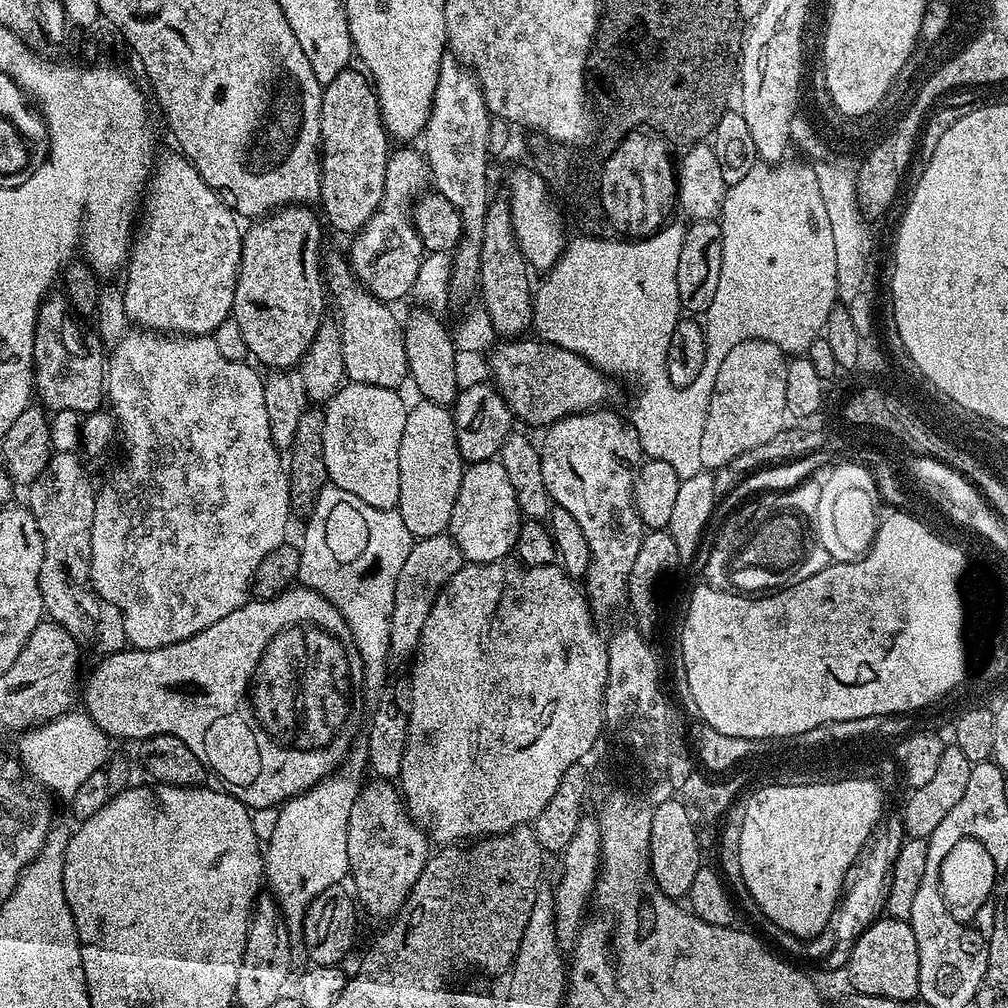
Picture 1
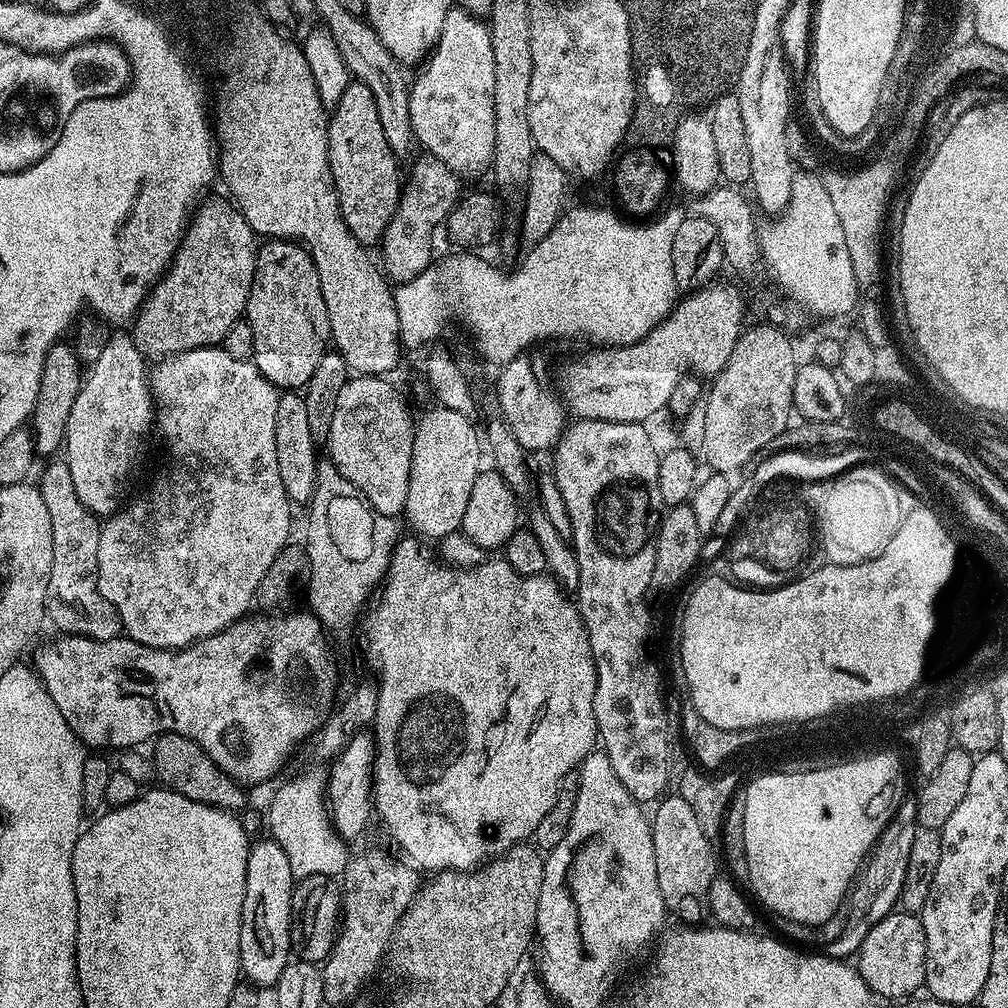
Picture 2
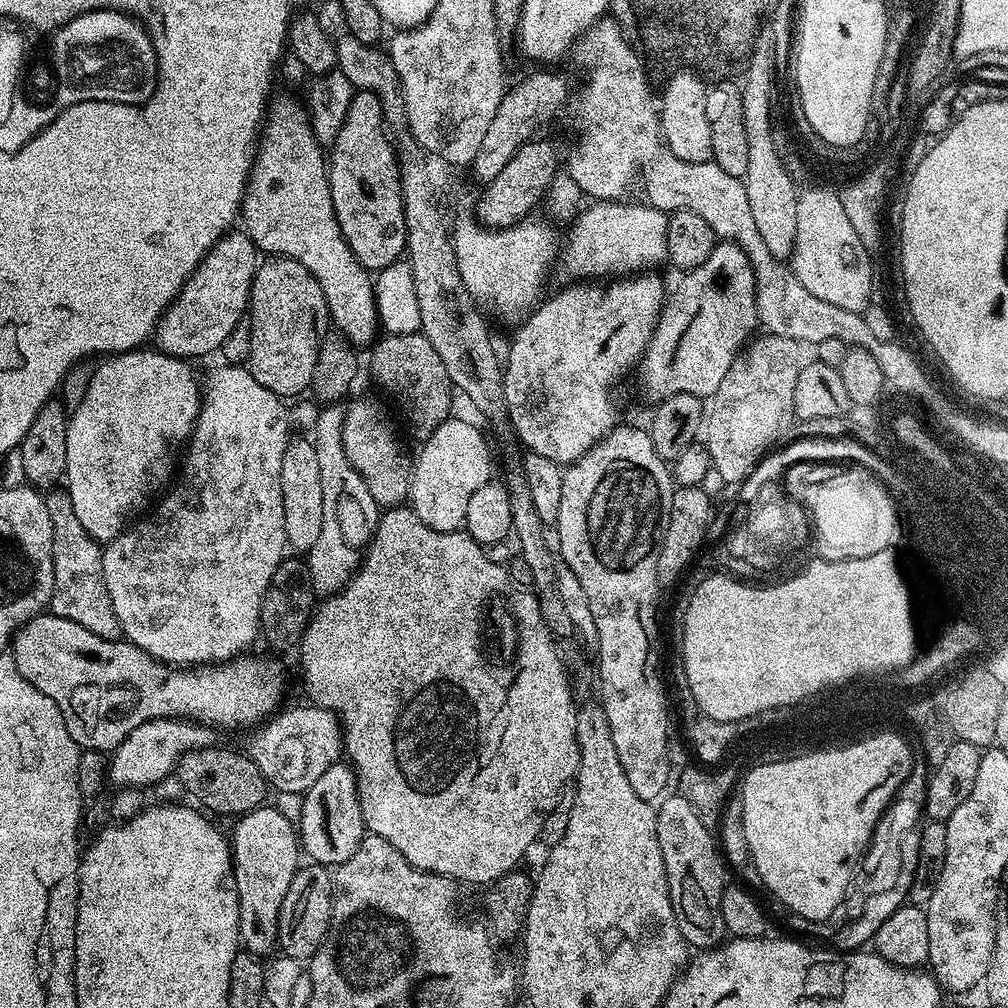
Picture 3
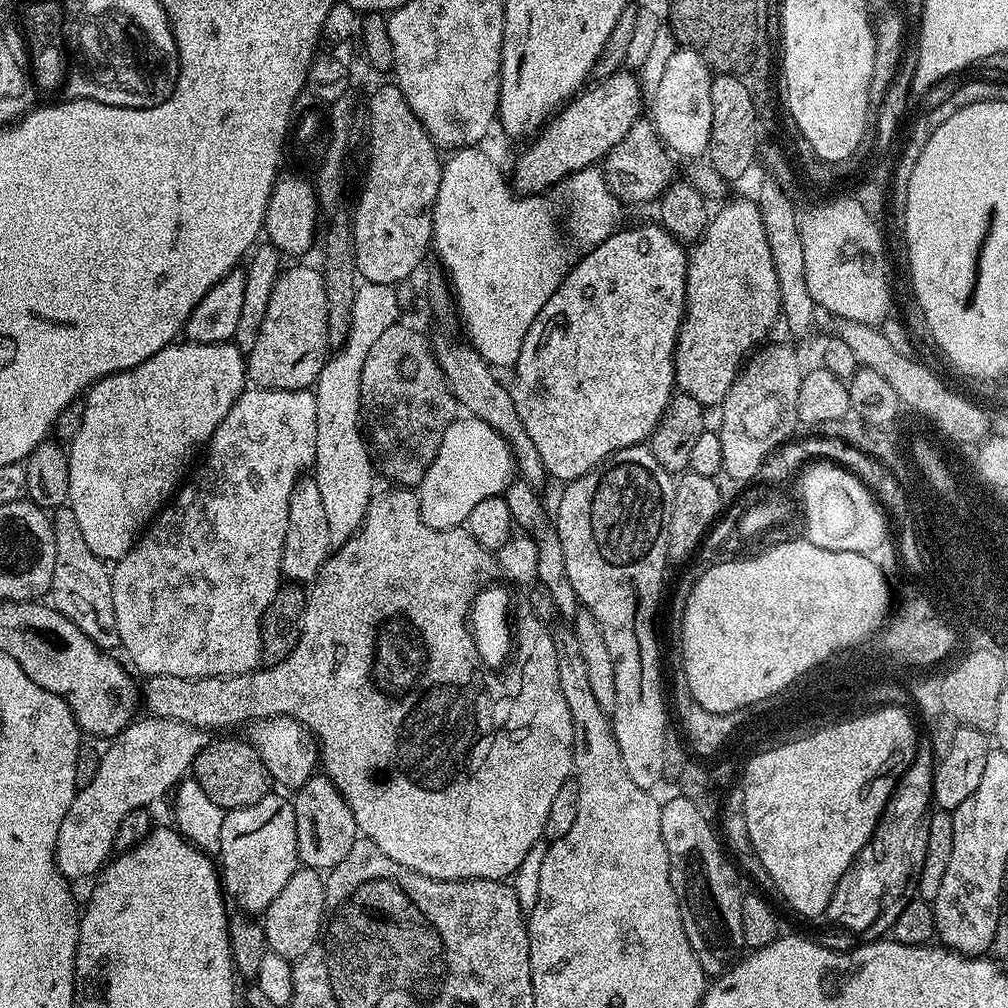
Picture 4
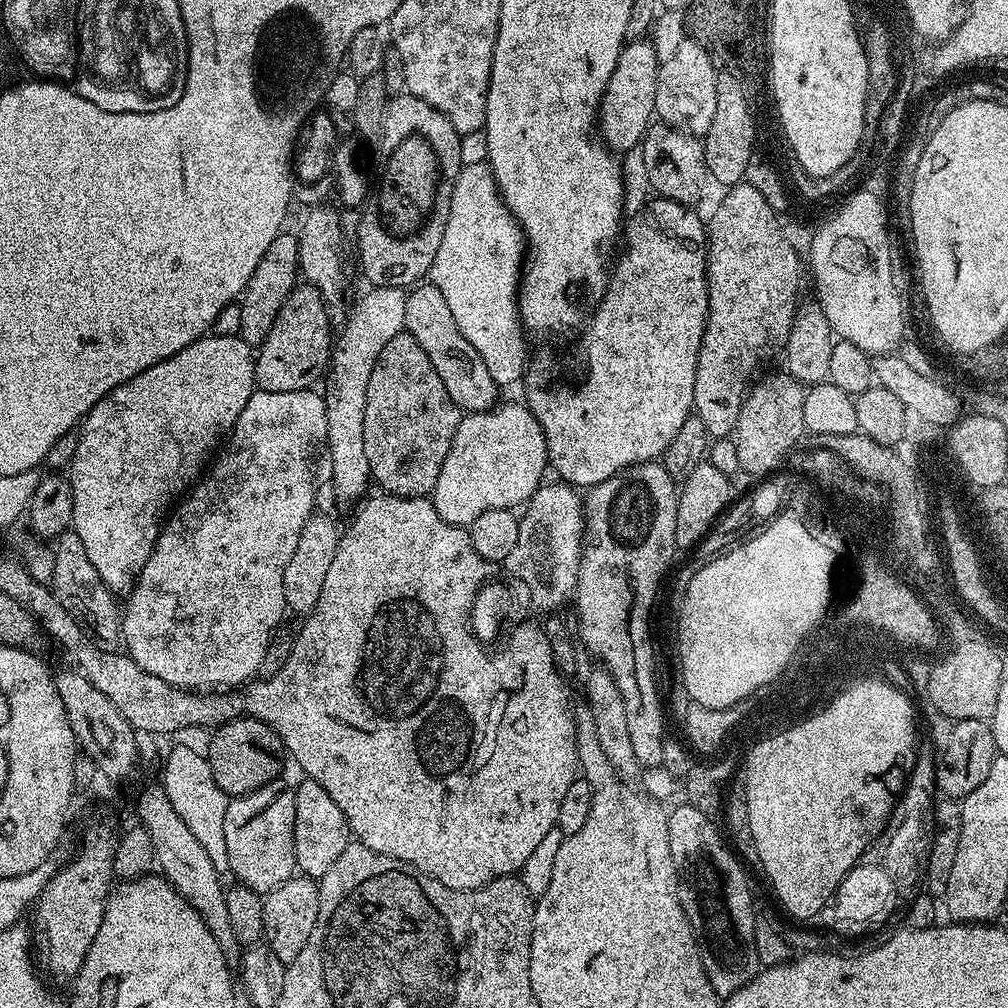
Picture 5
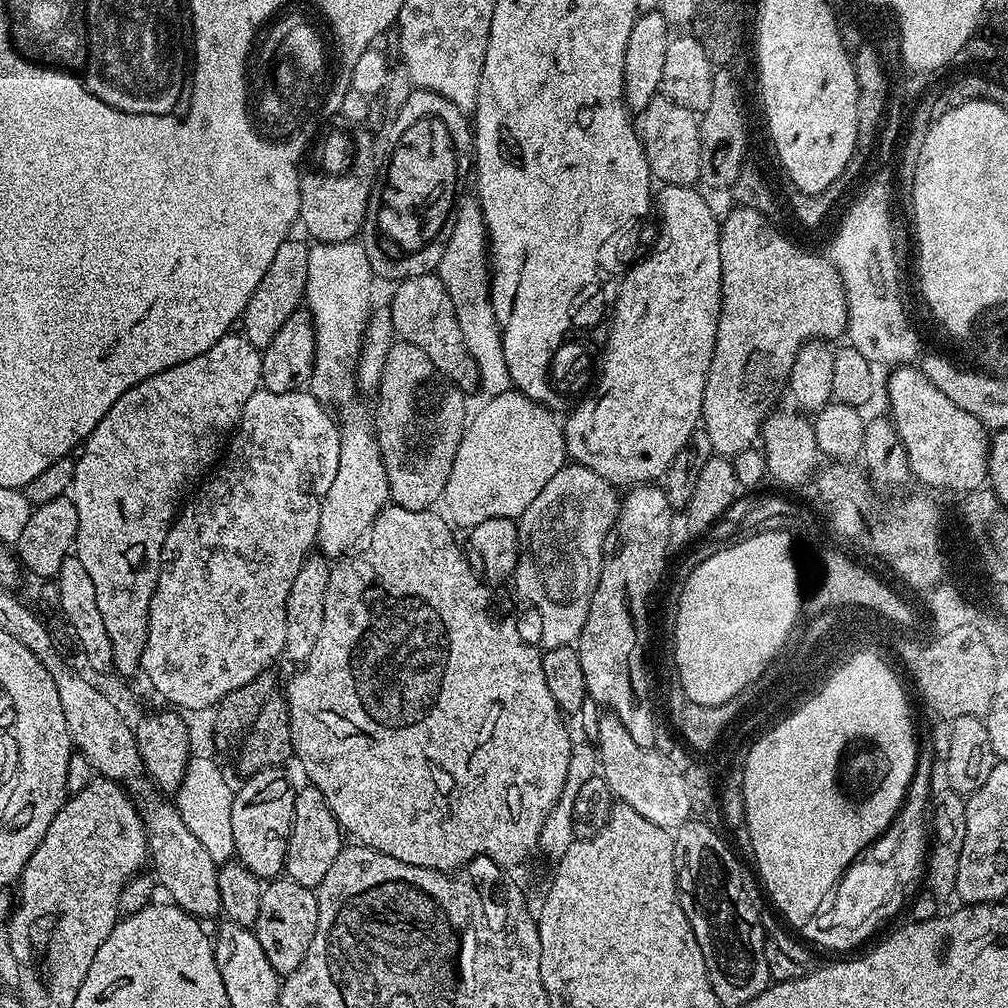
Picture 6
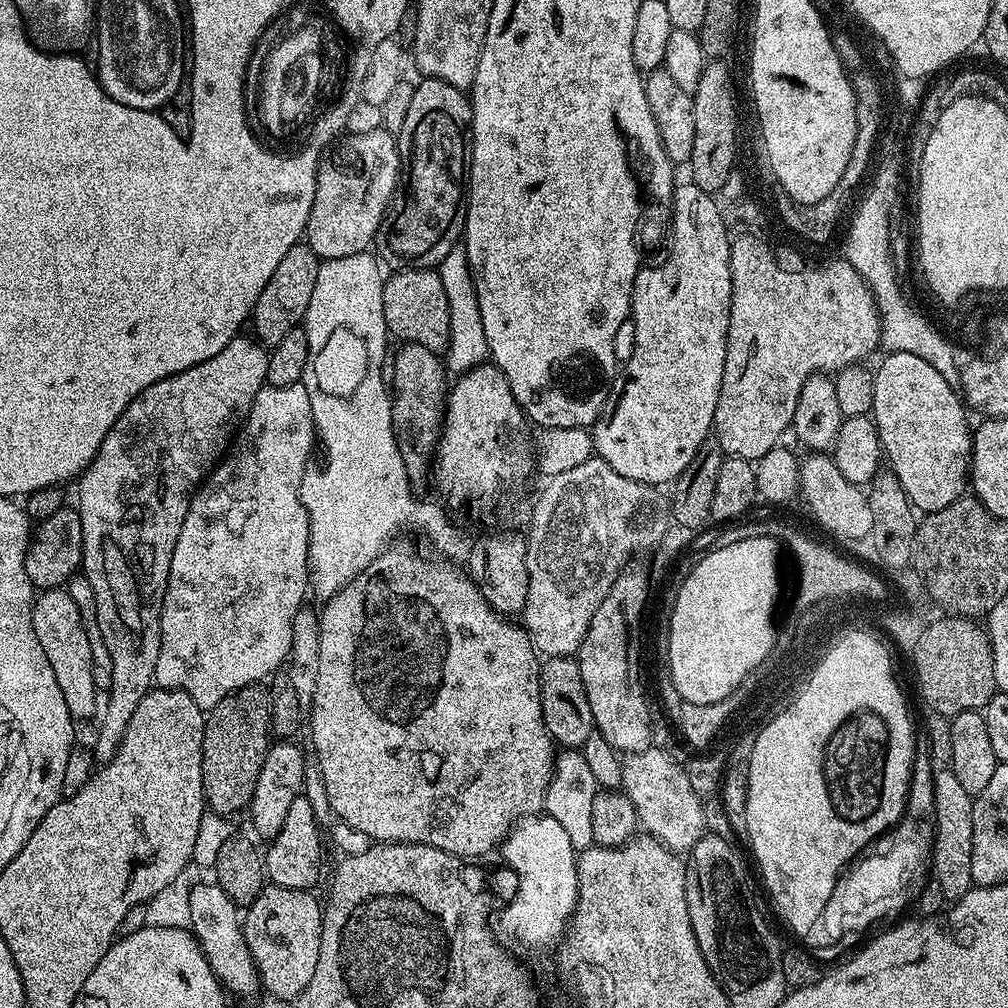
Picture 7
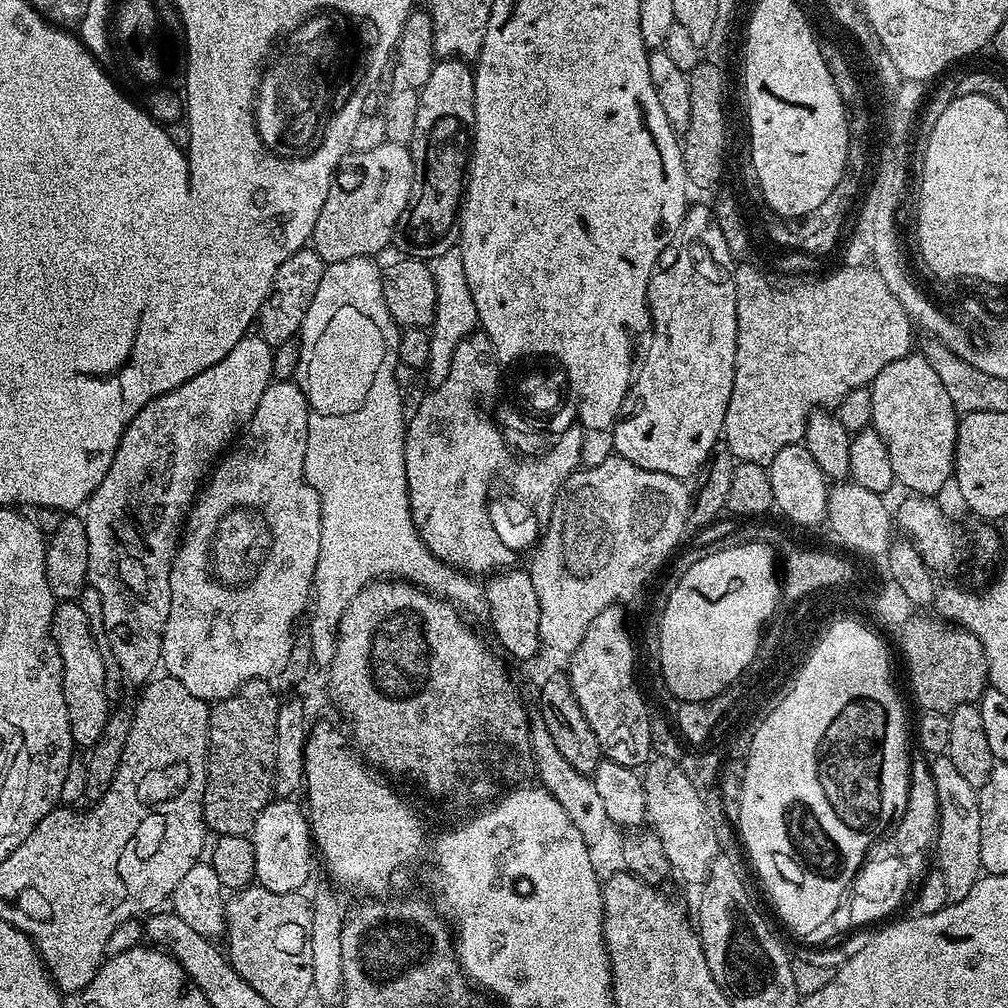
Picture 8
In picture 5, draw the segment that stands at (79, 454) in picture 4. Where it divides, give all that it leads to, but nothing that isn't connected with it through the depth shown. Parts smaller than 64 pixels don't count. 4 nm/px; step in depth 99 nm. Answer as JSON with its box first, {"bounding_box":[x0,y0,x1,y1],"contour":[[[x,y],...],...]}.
{"bounding_box":[70,334,255,594],"contour":[[[209,334],[186,346],[186,350],[178,350],[178,354],[150,366],[150,370],[142,370],[130,382],[110,390],[110,394],[88,411],[78,432],[80,440],[70,467],[74,494],[72,528],[82,538],[82,546],[94,570],[98,570],[98,578],[106,582],[111,592],[127,594],[136,585],[160,537],[166,513],[205,471],[204,459],[221,447],[222,438],[231,433],[255,388],[254,349],[239,335]]]}

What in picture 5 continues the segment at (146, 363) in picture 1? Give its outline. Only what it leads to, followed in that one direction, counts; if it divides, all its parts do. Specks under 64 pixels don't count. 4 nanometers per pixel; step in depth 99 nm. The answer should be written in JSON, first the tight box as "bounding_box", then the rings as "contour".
{"bounding_box":[122,390,332,690],"contour":[[[316,390],[253,391],[250,402],[246,402],[246,410],[238,414],[238,422],[232,427],[222,451],[215,457],[215,460],[216,465],[213,468],[211,465],[203,479],[171,509],[170,515],[160,529],[160,537],[156,539],[156,545],[152,548],[150,558],[140,571],[139,580],[136,581],[131,592],[127,593],[128,605],[125,603],[122,608],[122,644],[127,655],[131,656],[134,662],[138,662],[138,666],[142,666],[146,674],[154,674],[154,678],[162,678],[162,682],[170,682],[174,686],[189,690],[220,690],[223,688],[232,690],[249,683],[259,673],[262,658],[266,658],[266,650],[277,635],[276,627],[279,626],[280,619],[286,616],[284,587],[282,586],[282,578],[286,574],[286,562],[290,562],[290,554],[294,554],[294,550],[298,547],[298,534],[302,534],[302,526],[306,526],[308,517],[313,515],[315,508],[312,507],[316,504],[316,495],[319,494],[320,487],[323,484],[327,485],[332,478],[323,395]]]}

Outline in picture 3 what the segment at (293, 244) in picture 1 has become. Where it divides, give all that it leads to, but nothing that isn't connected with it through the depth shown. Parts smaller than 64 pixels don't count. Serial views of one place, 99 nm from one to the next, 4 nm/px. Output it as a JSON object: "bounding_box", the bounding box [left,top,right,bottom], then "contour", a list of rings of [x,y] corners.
{"bounding_box":[246,256,330,398],"contour":[[[274,256],[264,261],[257,267],[252,279],[252,293],[248,299],[247,319],[252,322],[252,333],[250,334],[250,358],[246,365],[249,372],[254,374],[266,390],[281,398],[296,396],[299,392],[307,393],[312,383],[314,364],[318,359],[319,344],[322,342],[326,326],[330,317],[324,291],[318,286],[318,282],[298,262],[294,262],[285,256]]]}

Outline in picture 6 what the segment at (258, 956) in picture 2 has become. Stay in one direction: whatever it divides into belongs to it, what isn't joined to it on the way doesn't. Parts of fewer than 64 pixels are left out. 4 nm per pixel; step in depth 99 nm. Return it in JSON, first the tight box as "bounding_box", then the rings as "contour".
{"bounding_box":[230,767,296,878],"contour":[[[283,767],[253,772],[244,785],[235,789],[233,809],[230,810],[235,855],[239,863],[261,878],[276,878],[284,872],[284,859],[294,818],[296,788],[288,781]]]}

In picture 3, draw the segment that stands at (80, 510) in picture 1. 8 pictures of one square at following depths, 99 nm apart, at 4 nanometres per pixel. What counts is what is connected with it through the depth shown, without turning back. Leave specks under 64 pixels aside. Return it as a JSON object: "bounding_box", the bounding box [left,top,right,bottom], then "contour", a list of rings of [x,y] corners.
{"bounding_box":[44,490,121,640],"contour":[[[52,490],[44,496],[46,510],[50,510],[50,518],[54,526],[52,539],[52,557],[54,558],[54,590],[50,605],[51,615],[70,618],[70,622],[78,622],[78,626],[86,626],[90,634],[98,634],[107,640],[115,640],[121,635],[118,614],[114,614],[114,606],[110,602],[110,594],[106,590],[106,582],[102,574],[101,545],[86,534],[86,526],[78,522],[74,514],[74,502],[70,502],[67,491]]]}

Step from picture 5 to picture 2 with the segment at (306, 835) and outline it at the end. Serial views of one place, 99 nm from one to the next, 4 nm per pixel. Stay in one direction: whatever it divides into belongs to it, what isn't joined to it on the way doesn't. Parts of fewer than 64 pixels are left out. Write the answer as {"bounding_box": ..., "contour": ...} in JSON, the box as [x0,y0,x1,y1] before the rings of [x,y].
{"bounding_box":[326,730,376,842],"contour":[[[368,730],[356,731],[351,740],[331,763],[328,772],[328,791],[326,803],[333,828],[345,842],[353,842],[368,828],[368,819],[373,819],[370,807],[372,794],[372,767],[376,761],[376,742],[373,733]]]}

